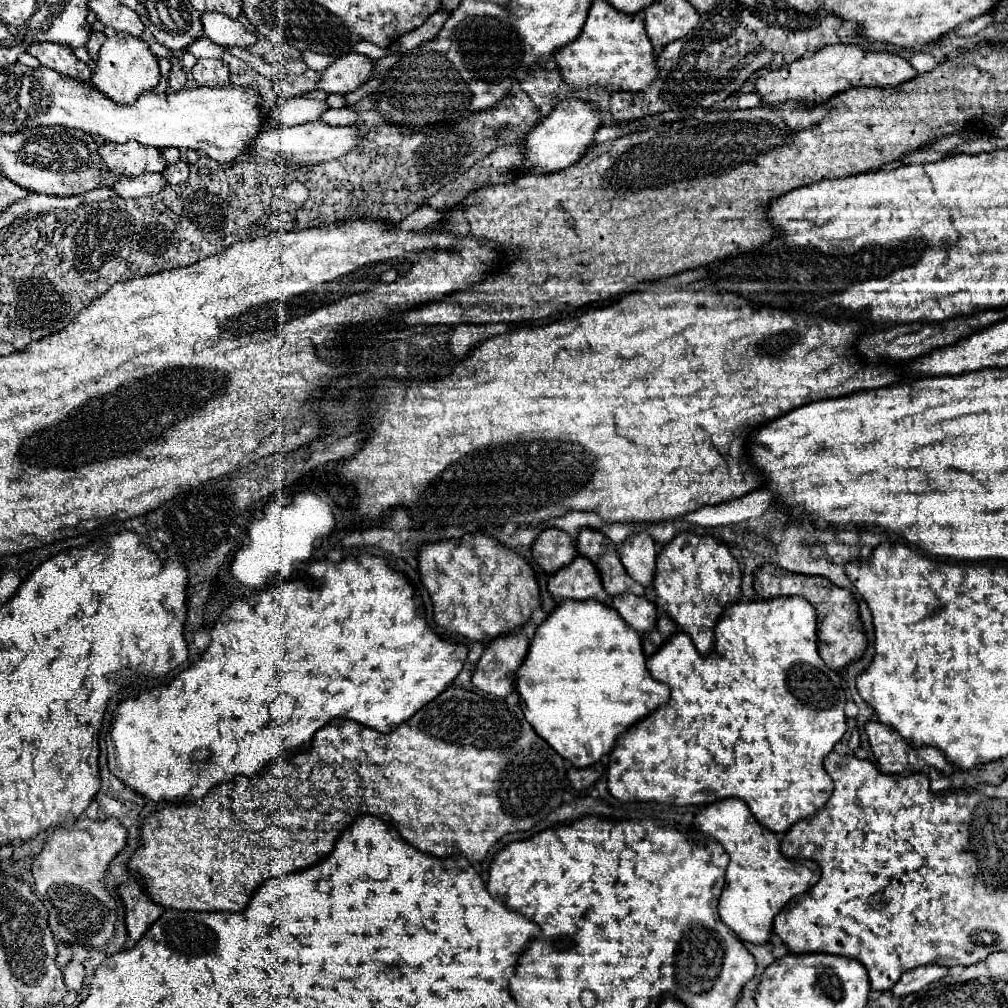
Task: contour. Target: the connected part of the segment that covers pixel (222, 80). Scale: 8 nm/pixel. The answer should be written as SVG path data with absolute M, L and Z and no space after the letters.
M198 59L198 63L192 67L192 75L200 85L208 87L230 83L230 69L220 59Z

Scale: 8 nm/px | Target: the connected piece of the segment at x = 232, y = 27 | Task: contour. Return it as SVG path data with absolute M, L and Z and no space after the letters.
M222 13L202 15L202 25L204 25L204 35L218 45L238 45L244 49L258 41L254 33L250 33L242 23L224 17Z

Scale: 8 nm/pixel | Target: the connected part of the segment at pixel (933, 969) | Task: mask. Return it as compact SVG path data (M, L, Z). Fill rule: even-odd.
M924 965L914 971L908 971L900 977L900 981L894 985L892 993L898 997L906 997L910 993L924 990L931 983L948 975L948 969L942 965Z

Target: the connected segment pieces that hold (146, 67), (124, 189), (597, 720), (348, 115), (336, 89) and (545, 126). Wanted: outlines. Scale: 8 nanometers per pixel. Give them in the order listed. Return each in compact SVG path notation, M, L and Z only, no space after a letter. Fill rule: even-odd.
M118 33L116 37L104 41L90 83L94 89L98 89L108 99L120 105L132 105L142 93L152 91L158 85L158 81L160 81L158 61L150 53L148 45L142 39L136 39L128 33Z
M144 173L136 177L136 181L120 181L120 185L112 185L112 189L116 189L120 197L128 197L128 199L156 195L164 187L166 187L166 179L162 173Z
M564 599L538 625L524 663L516 671L516 691L526 705L524 715L532 729L574 767L588 767L600 761L632 723L638 723L670 699L668 685L656 681L646 669L640 635L614 609L592 599Z
M350 107L328 109L328 113L322 117L322 121L330 123L330 125L352 125L358 121L358 115Z
M350 53L338 61L334 61L320 77L318 89L326 91L326 93L352 93L356 91L360 85L364 85L368 79L374 77L374 65L376 61L372 61L366 55L358 55L358 53Z
M566 99L558 107L552 109L544 121L540 121L526 137L526 159L528 163L538 169L540 173L560 171L568 165L574 165L578 159L582 159L588 151L588 147L594 145L594 133L604 123L604 117L590 109L586 101L580 99Z

